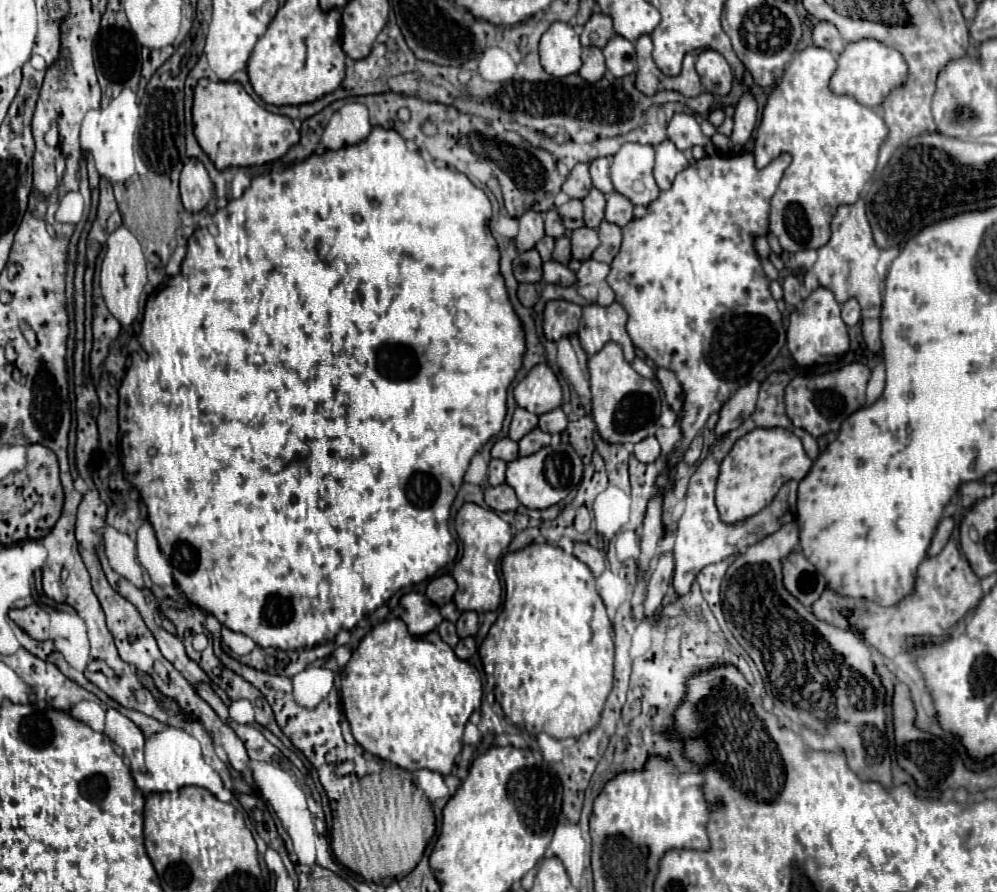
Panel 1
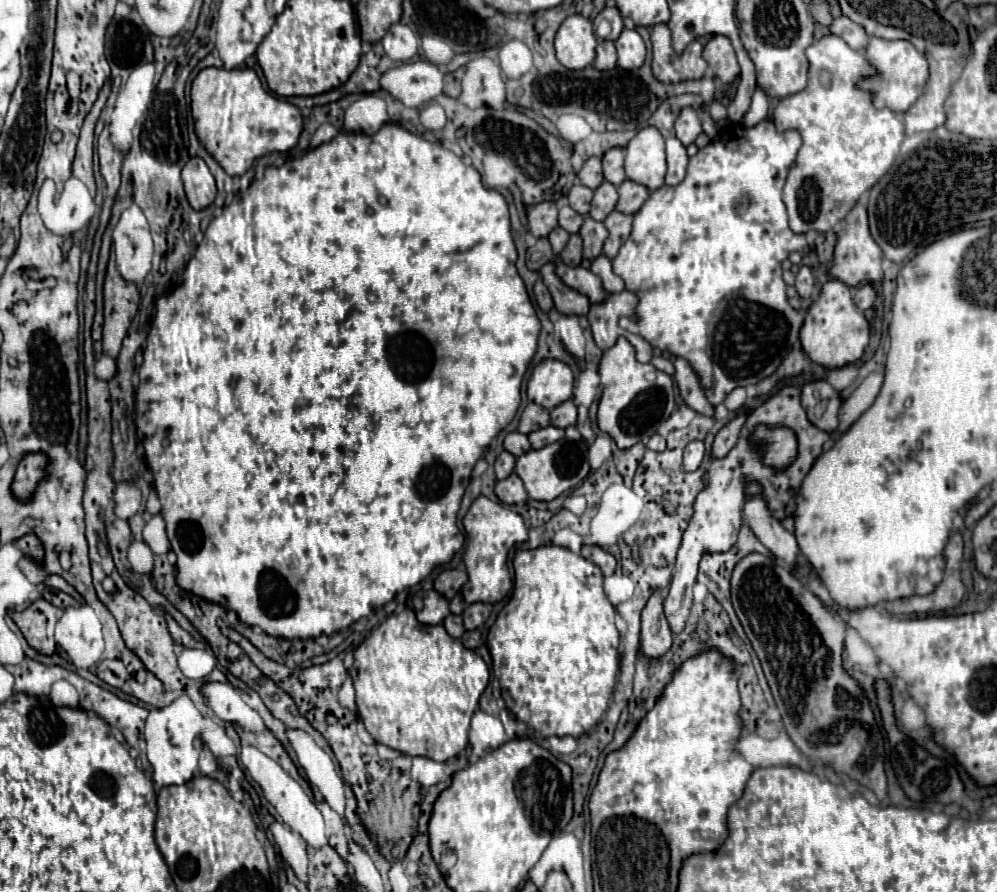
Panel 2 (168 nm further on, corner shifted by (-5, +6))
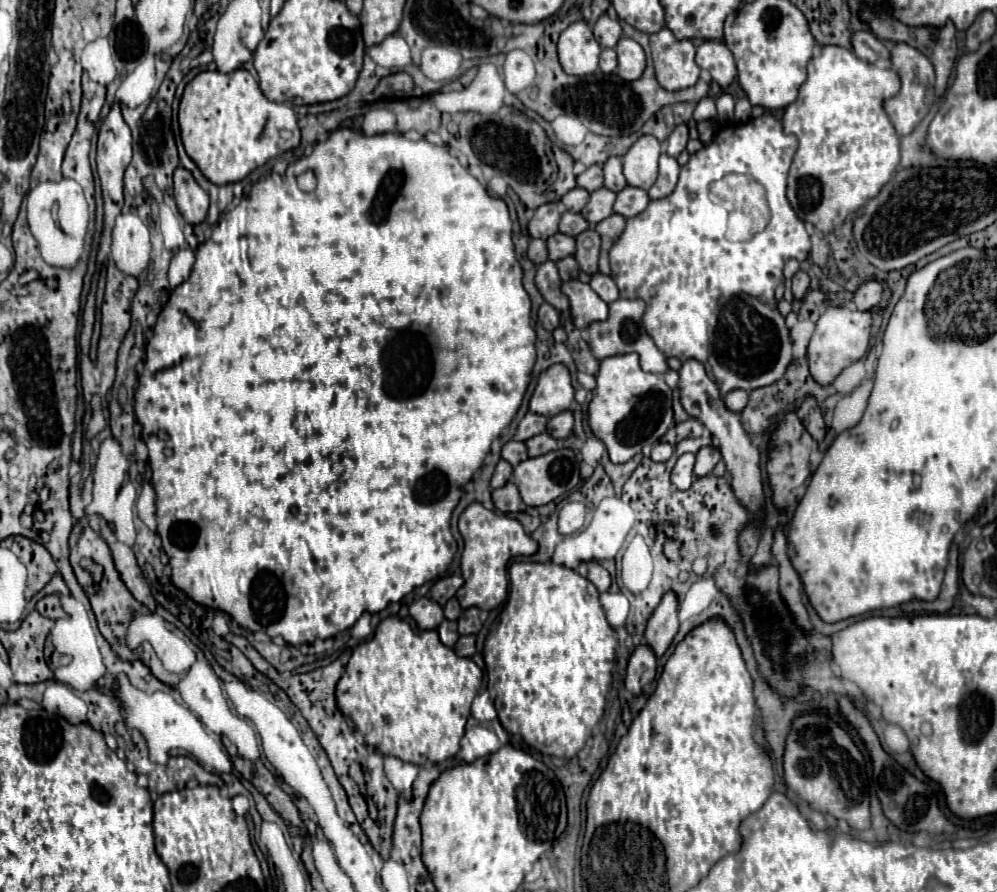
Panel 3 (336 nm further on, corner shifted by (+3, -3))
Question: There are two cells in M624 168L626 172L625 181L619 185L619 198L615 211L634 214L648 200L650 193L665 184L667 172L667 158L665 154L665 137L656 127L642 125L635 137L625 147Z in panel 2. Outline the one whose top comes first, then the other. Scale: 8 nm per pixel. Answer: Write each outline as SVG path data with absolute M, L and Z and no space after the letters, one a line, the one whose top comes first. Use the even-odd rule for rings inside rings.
M642 125L625 147L626 178L645 185L650 192L665 184L665 137L656 127Z
M628 178L617 188L619 198L615 211L627 214L638 212L651 193L645 185L640 185Z

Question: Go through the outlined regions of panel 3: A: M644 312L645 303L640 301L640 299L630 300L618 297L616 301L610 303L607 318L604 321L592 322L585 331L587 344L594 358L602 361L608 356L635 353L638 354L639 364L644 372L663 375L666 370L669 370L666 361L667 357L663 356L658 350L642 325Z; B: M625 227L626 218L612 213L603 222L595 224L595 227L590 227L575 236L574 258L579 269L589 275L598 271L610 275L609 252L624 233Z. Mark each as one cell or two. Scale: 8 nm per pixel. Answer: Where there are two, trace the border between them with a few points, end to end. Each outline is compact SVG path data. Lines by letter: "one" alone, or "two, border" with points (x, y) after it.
A: one
B: two, border (595, 227), (595, 231), (600, 238), (599, 270)

